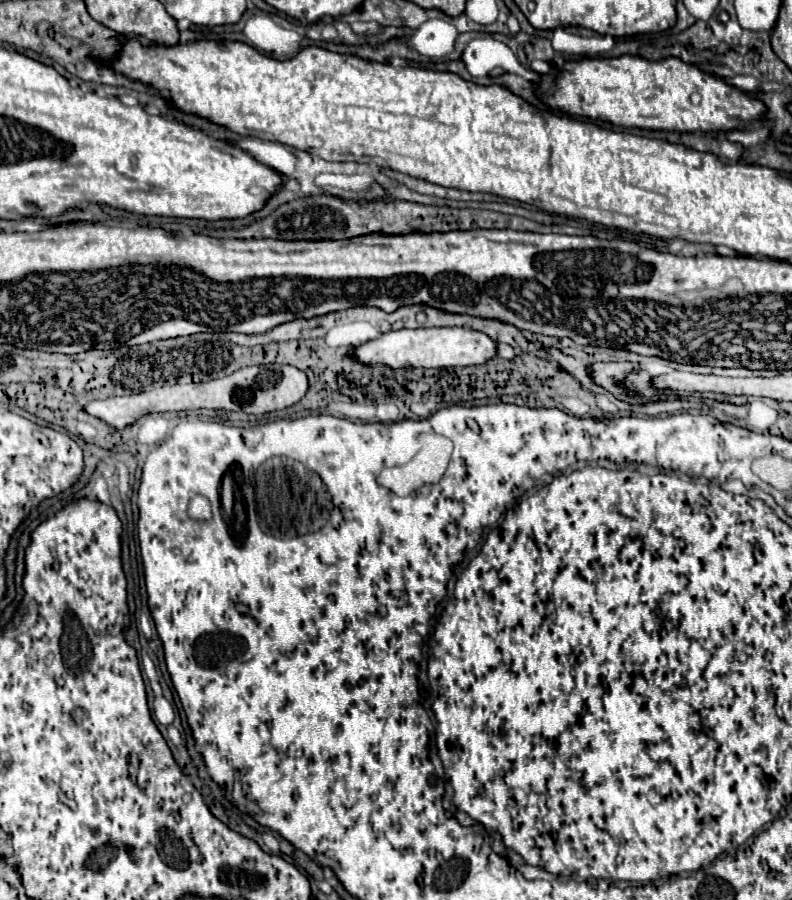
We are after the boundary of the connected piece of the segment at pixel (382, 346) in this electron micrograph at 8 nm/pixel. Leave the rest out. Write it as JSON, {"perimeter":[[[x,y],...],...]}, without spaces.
{"perimeter":[[[416,328],[416,330],[396,330],[386,332],[376,340],[360,344],[354,350],[356,358],[364,364],[386,364],[390,368],[454,368],[484,364],[498,354],[498,342],[490,340],[484,332],[472,328]]]}

